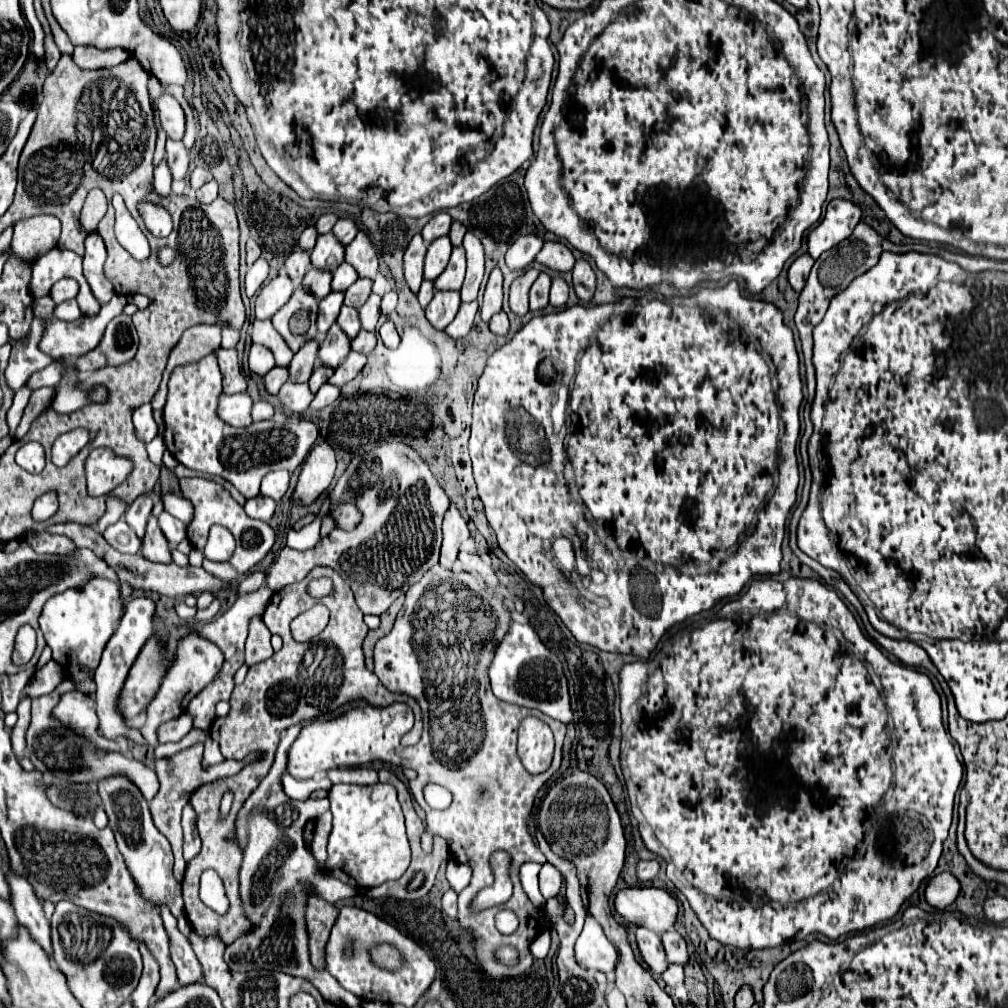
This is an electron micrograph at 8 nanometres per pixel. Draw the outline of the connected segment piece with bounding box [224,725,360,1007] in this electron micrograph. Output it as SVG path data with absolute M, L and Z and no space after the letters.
M294 725L284 731L282 741L276 749L276 759L268 775L242 803L238 811L238 819L234 823L236 839L242 851L242 865L238 873L240 901L252 929L242 937L238 937L234 943L226 945L224 961L232 971L268 969L268 971L284 971L288 975L308 979L328 1001L354 1007L360 1005L360 999L354 993L342 989L332 975L328 975L322 969L314 969L310 963L308 931L306 931L306 917L304 917L308 891L304 891L302 887L308 885L310 893L320 895L328 903L354 897L356 889L342 881L334 881L330 877L322 877L322 873L316 873L316 861L304 847L304 837L302 837L304 825L310 817L320 817L324 811L328 811L328 799L308 799L306 803L292 801L282 793L282 787L278 785L280 775L286 771L286 749L290 749L300 729L302 725Z

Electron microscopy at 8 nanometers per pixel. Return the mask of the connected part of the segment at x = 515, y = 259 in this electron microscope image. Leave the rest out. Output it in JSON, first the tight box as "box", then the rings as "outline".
{"box":[506,235,544,271],"outline":[[[536,235],[518,237],[518,239],[510,245],[510,249],[508,249],[508,253],[506,253],[506,265],[508,265],[512,271],[522,271],[522,269],[526,269],[526,267],[534,261],[534,257],[536,257],[538,251],[542,249],[542,245],[544,245],[544,241],[542,241],[540,237],[536,237]]]}

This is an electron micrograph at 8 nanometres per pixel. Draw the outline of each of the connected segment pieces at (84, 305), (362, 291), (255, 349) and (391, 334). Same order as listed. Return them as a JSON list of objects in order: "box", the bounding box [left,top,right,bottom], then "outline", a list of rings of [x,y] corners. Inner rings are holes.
[{"box":[78,281,100,315],"outline":[[[86,281],[80,283],[80,291],[78,291],[78,305],[80,305],[80,311],[84,315],[96,315],[96,305],[100,305],[96,301],[96,297],[92,295],[90,291],[90,285]]]},{"box":[344,279,372,309],"outline":[[[358,279],[354,285],[350,285],[346,289],[344,305],[360,309],[366,303],[366,299],[370,297],[370,293],[372,293],[372,281],[370,279]]]},{"box":[248,345,274,375],"outline":[[[252,345],[248,353],[248,367],[254,375],[266,375],[274,367],[274,357],[270,357],[270,349],[264,349],[264,345]]]},{"box":[378,321,400,349],"outline":[[[386,321],[386,323],[378,329],[378,335],[380,335],[380,339],[384,341],[384,345],[386,345],[388,349],[396,349],[398,343],[400,343],[400,335],[396,333],[392,321]]]}]

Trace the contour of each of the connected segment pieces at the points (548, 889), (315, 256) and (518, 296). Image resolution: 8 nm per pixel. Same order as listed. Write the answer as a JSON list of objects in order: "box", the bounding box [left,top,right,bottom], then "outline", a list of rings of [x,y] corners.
[{"box":[538,863,564,897],"outline":[[[550,863],[542,865],[538,879],[540,879],[540,891],[542,891],[544,897],[556,897],[560,887],[562,887],[562,883],[564,883],[560,871]]]},{"box":[312,233,344,271],"outline":[[[328,233],[320,235],[312,251],[312,265],[322,271],[334,271],[344,261],[344,247],[338,245],[338,239]]]},{"box":[510,269,538,315],"outline":[[[528,269],[524,275],[514,279],[514,283],[510,287],[510,309],[516,315],[526,315],[528,313],[528,291],[530,291],[532,283],[536,281],[536,277],[538,277],[538,271]]]}]

